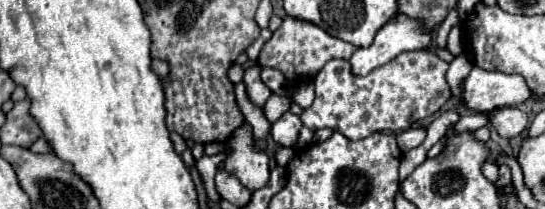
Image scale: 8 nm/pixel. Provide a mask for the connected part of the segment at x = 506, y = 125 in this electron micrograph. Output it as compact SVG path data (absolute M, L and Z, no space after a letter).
M507 107L507 109L495 109L491 113L491 123L501 137L511 139L511 137L521 135L527 129L529 117L517 107Z

